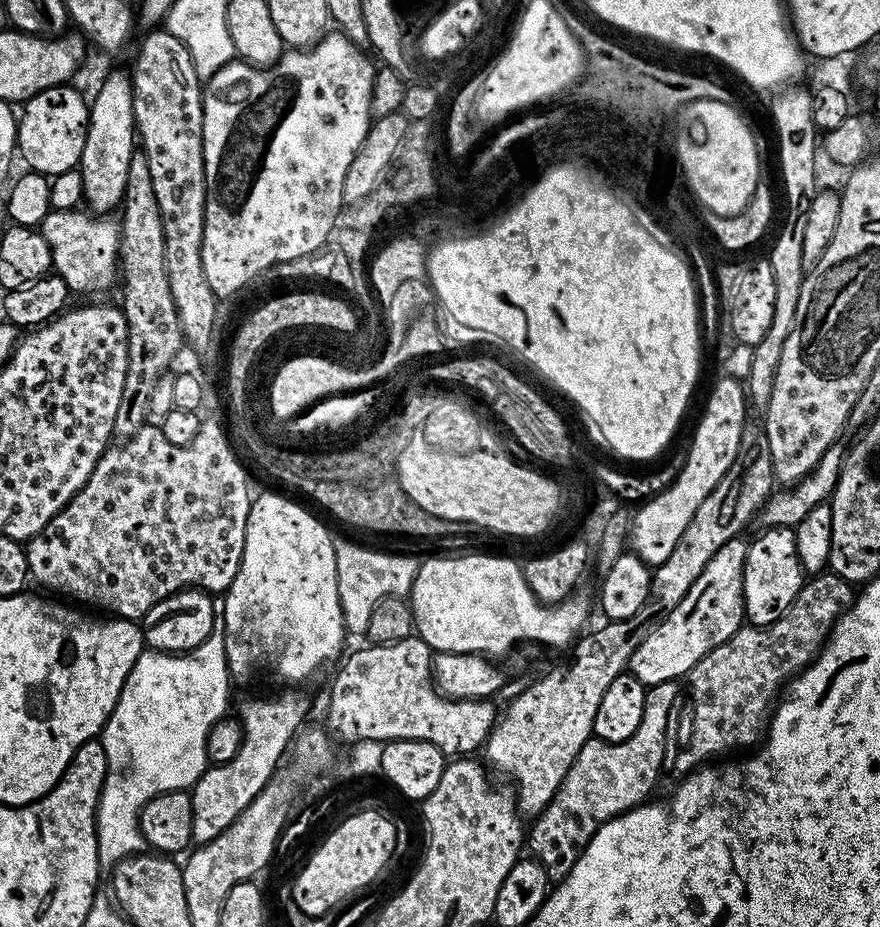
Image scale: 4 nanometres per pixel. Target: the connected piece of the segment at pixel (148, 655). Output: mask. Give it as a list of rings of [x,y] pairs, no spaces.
[[[216,623],[212,628],[210,638],[206,638],[206,642],[202,642],[202,646],[198,646],[189,652],[173,654],[171,652],[153,652],[145,650],[134,662],[134,666],[130,670],[130,674],[126,678],[126,682],[120,691],[118,702],[114,706],[114,710],[108,716],[108,720],[102,729],[102,743],[106,750],[106,771],[102,776],[102,802],[96,806],[96,841],[100,847],[100,862],[104,866],[115,866],[119,860],[124,860],[128,856],[135,856],[145,847],[144,836],[140,832],[140,812],[146,806],[146,802],[152,800],[153,794],[161,792],[178,792],[181,791],[182,784],[176,779],[184,776],[189,772],[192,778],[200,775],[201,765],[196,765],[192,760],[180,761],[180,751],[185,748],[188,752],[197,752],[203,754],[206,750],[206,738],[210,734],[210,730],[214,726],[214,722],[218,722],[229,711],[228,708],[228,684],[230,685],[230,677],[228,674],[228,663],[226,662],[226,654],[224,653],[224,625]]]

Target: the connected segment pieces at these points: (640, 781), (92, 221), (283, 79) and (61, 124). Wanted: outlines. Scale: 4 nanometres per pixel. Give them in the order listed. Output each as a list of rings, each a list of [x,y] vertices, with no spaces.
[[[670,680],[647,689],[642,722],[638,722],[638,730],[630,738],[622,742],[593,738],[578,750],[578,758],[574,758],[554,798],[535,817],[536,825],[526,836],[527,847],[532,847],[531,855],[547,870],[549,881],[559,882],[570,874],[574,862],[578,862],[582,850],[606,820],[639,808],[651,797],[648,795],[659,782],[668,756],[668,727],[680,696],[679,686],[677,681]]]
[[[53,210],[46,214],[38,231],[50,246],[55,275],[66,282],[73,293],[96,292],[118,276],[120,221],[111,215],[95,215],[88,210]]]
[[[329,31],[317,44],[310,48],[288,50],[279,60],[268,67],[257,67],[240,58],[222,66],[212,76],[207,77],[202,88],[204,117],[202,118],[202,138],[204,139],[204,169],[206,170],[206,206],[204,207],[204,233],[202,234],[202,270],[206,270],[206,282],[214,290],[217,298],[232,296],[239,288],[244,288],[256,275],[267,273],[276,264],[297,262],[304,257],[318,253],[327,245],[338,222],[340,208],[345,207],[343,183],[351,160],[358,154],[367,138],[372,116],[372,79],[376,77],[374,64],[368,61],[369,53],[361,45],[346,38],[338,31]]]
[[[57,86],[37,92],[28,97],[23,105],[16,126],[16,147],[18,156],[25,160],[27,167],[49,178],[61,176],[77,167],[82,158],[86,142],[89,101],[79,96],[72,86]]]

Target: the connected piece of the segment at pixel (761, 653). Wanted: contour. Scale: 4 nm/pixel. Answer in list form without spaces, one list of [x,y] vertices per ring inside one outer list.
[[[830,570],[813,575],[800,589],[798,598],[788,607],[786,614],[778,618],[778,622],[767,624],[764,628],[741,626],[732,637],[714,646],[693,666],[686,676],[686,682],[692,687],[692,737],[688,740],[688,749],[676,756],[676,768],[680,774],[687,774],[697,766],[711,761],[708,760],[711,756],[720,756],[735,748],[748,748],[751,744],[756,746],[765,739],[770,713],[777,703],[778,693],[816,659],[828,641],[837,618],[851,606],[857,595],[853,584],[846,582],[846,578],[838,578],[838,574]]]

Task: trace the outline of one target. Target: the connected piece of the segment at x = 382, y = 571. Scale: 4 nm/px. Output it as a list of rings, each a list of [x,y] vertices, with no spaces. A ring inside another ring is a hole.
[[[342,538],[336,540],[336,565],[338,566],[338,598],[344,615],[344,631],[349,637],[367,637],[370,614],[374,606],[386,596],[407,597],[412,590],[421,561],[412,556],[395,556],[392,552],[375,552],[360,544],[351,544]]]

